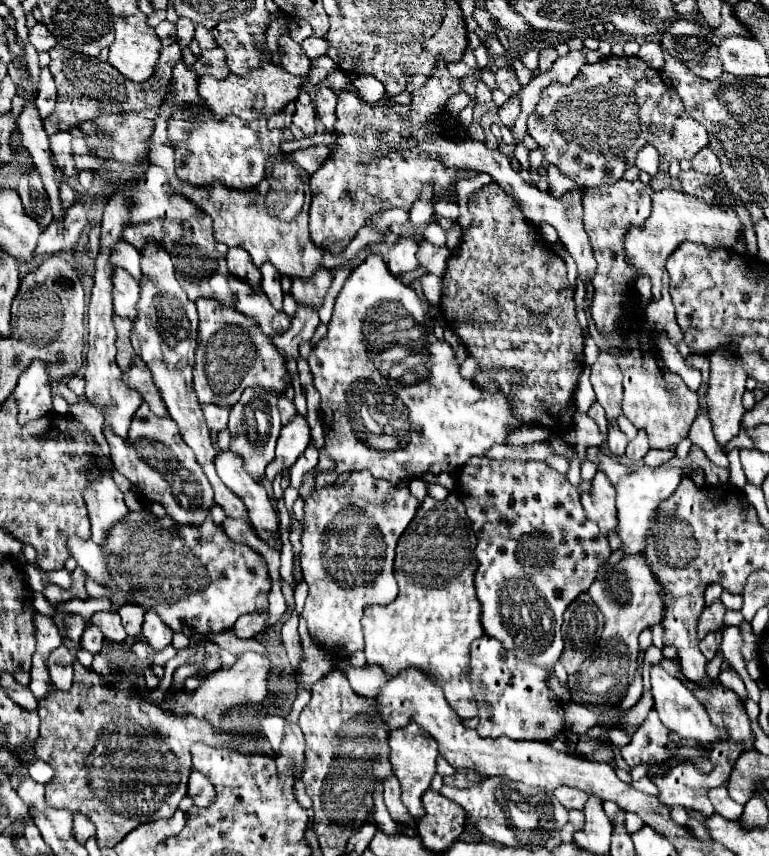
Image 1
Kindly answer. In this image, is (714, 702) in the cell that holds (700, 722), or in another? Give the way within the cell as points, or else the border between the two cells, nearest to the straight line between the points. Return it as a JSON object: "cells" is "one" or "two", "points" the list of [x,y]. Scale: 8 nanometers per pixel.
{"cells":"two","points":[[693,691],[695,698],[706,708],[712,723],[721,726],[725,725],[728,728],[728,741]]}

